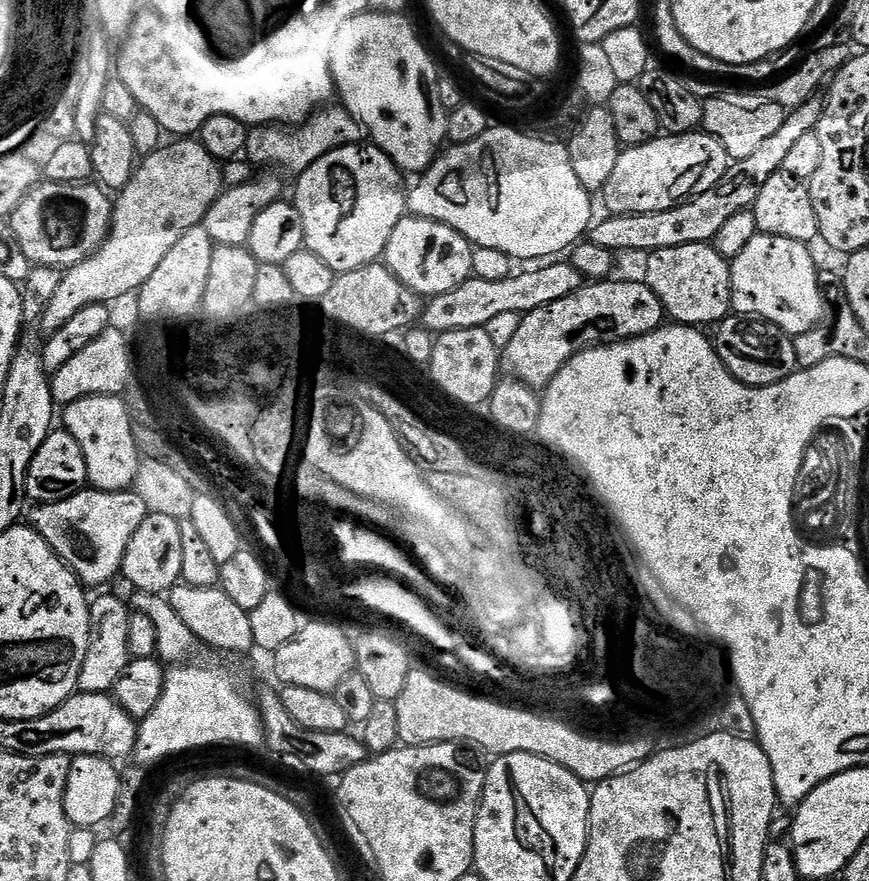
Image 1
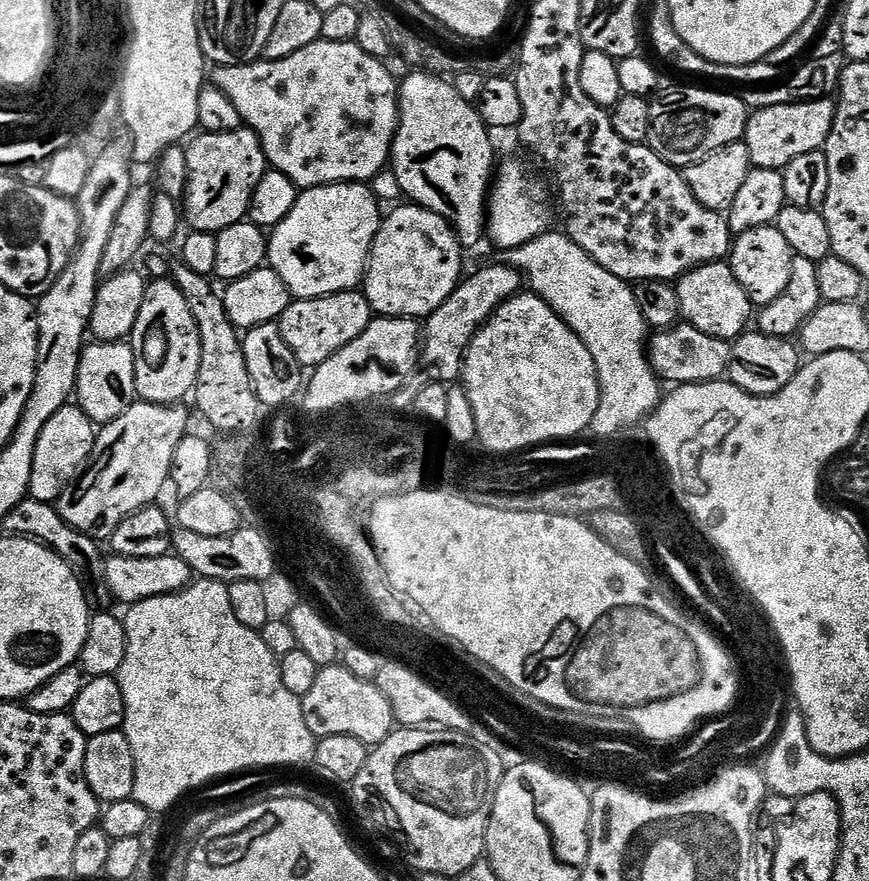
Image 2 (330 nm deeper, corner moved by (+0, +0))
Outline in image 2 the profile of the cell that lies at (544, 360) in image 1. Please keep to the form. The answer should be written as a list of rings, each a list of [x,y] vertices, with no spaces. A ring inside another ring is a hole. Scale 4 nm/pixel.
[[[687,322],[677,323],[675,328],[657,331],[647,341],[646,351],[656,375],[661,381],[668,383],[669,380],[672,386],[725,379],[732,361],[732,345],[729,341],[710,338],[710,334],[702,334],[702,330]]]

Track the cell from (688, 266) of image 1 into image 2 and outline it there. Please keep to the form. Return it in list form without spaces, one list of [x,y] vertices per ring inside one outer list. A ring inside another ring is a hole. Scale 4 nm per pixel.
[[[717,262],[691,268],[686,275],[675,281],[674,287],[678,294],[681,317],[702,330],[702,334],[731,342],[749,331],[754,320],[754,305],[742,282],[734,278],[731,263]]]

